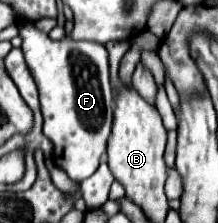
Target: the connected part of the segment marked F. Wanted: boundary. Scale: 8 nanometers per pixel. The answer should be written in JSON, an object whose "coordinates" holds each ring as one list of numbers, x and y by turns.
{"coordinates":[[33,21,19,23,19,37,23,39,23,57,39,87,45,119,43,133,55,147,57,167,73,181,83,181,97,171,113,124,115,103,109,83,107,49,95,41,75,41,69,37,53,41,47,33,37,29]]}

